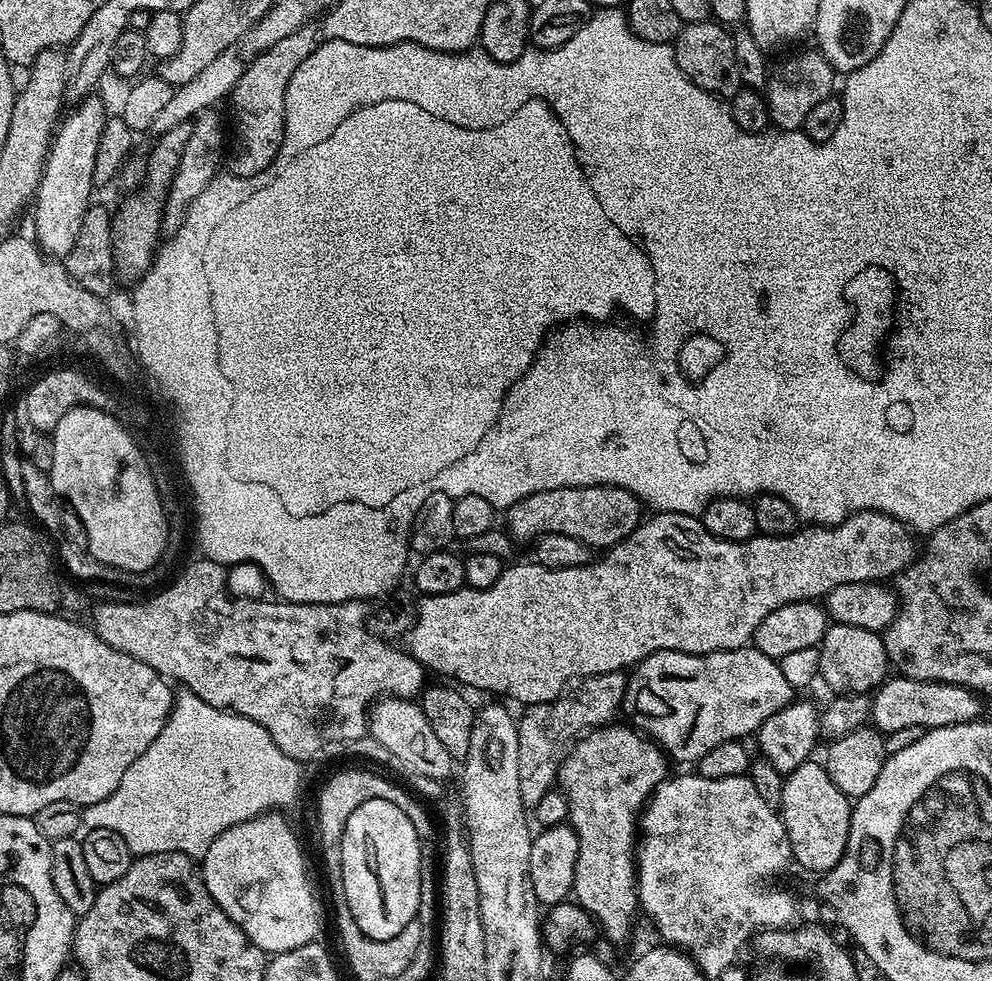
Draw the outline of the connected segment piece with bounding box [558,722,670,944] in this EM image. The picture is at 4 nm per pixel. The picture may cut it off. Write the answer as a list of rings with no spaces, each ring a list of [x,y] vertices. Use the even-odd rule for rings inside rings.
[[[616,723],[591,729],[571,745],[560,766],[558,784],[568,799],[567,823],[578,834],[578,866],[572,887],[575,903],[592,916],[610,943],[624,944],[632,936],[632,919],[636,912],[638,916],[634,859],[638,847],[638,817],[652,791],[669,775],[670,760],[664,749],[643,732],[637,732],[627,723]]]

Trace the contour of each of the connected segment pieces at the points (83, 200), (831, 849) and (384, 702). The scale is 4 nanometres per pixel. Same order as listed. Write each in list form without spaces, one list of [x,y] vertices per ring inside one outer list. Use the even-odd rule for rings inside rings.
[[[99,95],[85,96],[71,109],[72,113],[60,120],[48,150],[48,161],[44,163],[44,173],[36,191],[36,233],[34,239],[43,252],[50,256],[63,258],[70,254],[74,238],[82,218],[93,199],[94,158],[98,154],[98,140],[102,138],[102,128],[106,119],[104,104]]]
[[[810,759],[798,766],[798,770],[784,776],[782,802],[778,811],[790,838],[793,861],[797,865],[800,863],[808,872],[823,874],[838,866],[844,857],[850,838],[854,804],[846,794],[842,794],[842,790],[838,790],[838,786],[834,786],[827,767],[823,763],[816,763],[815,759]]]
[[[385,696],[372,705],[368,713],[368,732],[386,746],[391,753],[403,760],[409,770],[438,781],[447,781],[454,761],[450,750],[434,735],[426,714],[415,699],[404,700],[401,696]]]

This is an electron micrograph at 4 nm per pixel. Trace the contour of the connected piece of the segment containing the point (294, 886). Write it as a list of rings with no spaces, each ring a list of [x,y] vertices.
[[[280,814],[255,816],[230,830],[222,830],[210,850],[202,858],[204,885],[210,890],[210,898],[235,922],[240,929],[265,954],[294,950],[303,944],[313,943],[320,932],[320,908],[308,881],[308,868],[304,865],[304,852],[300,840]]]

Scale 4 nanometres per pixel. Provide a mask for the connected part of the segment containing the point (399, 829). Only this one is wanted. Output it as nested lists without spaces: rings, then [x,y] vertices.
[[[374,798],[359,806],[344,823],[342,834],[342,883],[346,890],[346,903],[362,934],[370,939],[390,939],[417,919],[419,910],[419,858],[420,842],[414,825],[394,803]]]

